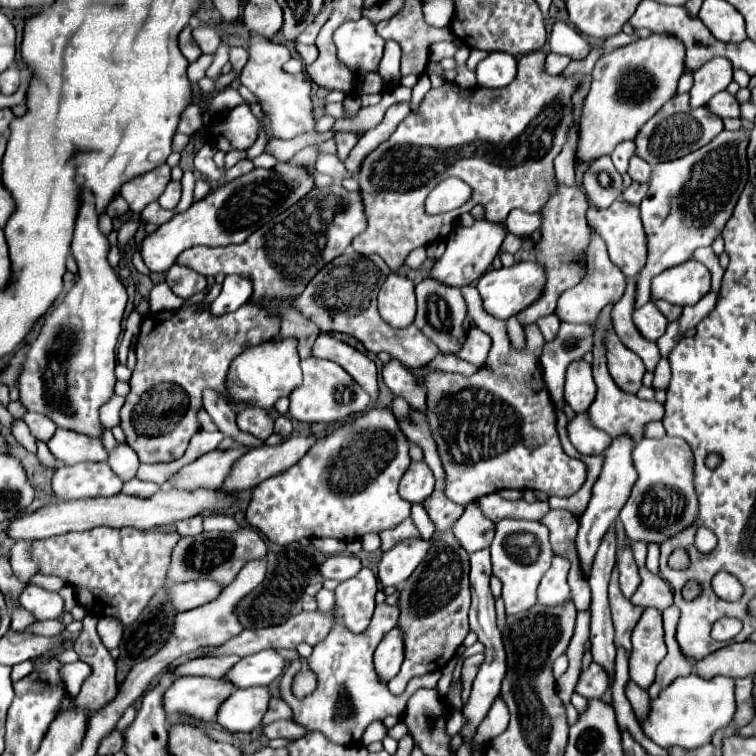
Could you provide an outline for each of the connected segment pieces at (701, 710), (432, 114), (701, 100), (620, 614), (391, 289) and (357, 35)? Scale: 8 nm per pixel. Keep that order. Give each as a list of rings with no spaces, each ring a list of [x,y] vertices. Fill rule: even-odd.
[[[695,673],[687,677],[677,677],[667,689],[659,693],[651,701],[649,715],[641,719],[643,733],[663,749],[683,747],[683,749],[697,749],[711,741],[711,735],[727,727],[735,713],[735,697],[733,697],[733,679],[729,677],[715,677],[715,679],[701,679]]]
[[[533,51],[519,57],[519,75],[515,81],[503,89],[463,89],[455,83],[445,83],[439,89],[431,89],[419,113],[411,113],[395,133],[375,149],[365,165],[361,165],[361,173],[357,175],[361,193],[365,197],[367,209],[367,229],[365,233],[353,239],[353,249],[361,255],[381,255],[391,269],[399,269],[405,257],[421,247],[437,241],[439,237],[445,239],[451,229],[455,227],[461,213],[471,211],[479,197],[485,193],[485,219],[487,221],[505,221],[511,209],[523,209],[525,213],[537,213],[541,209],[541,201],[545,201],[545,193],[549,193],[549,173],[553,171],[553,159],[561,153],[569,129],[573,127],[575,113],[573,113],[573,93],[579,89],[579,79],[567,75],[549,75],[545,71],[545,51]],[[447,177],[459,177],[467,185],[477,187],[477,195],[465,203],[463,207],[441,213],[441,215],[427,215],[425,213],[425,199],[427,195]]]
[[[715,57],[713,61],[693,71],[693,77],[695,85],[689,91],[691,105],[701,107],[707,105],[715,93],[727,89],[727,85],[733,81],[733,65],[725,61],[725,57]]]
[[[617,567],[613,569],[611,583],[609,583],[609,603],[611,603],[611,617],[613,617],[613,627],[615,627],[615,645],[623,647],[627,653],[631,653],[631,631],[633,625],[639,621],[643,609],[633,607],[629,599],[625,599],[619,591],[619,571]]]
[[[391,273],[379,291],[379,315],[393,329],[405,329],[415,319],[413,281]]]
[[[361,17],[359,21],[343,23],[333,35],[337,59],[353,73],[377,71],[383,59],[385,41],[377,35],[375,23]]]

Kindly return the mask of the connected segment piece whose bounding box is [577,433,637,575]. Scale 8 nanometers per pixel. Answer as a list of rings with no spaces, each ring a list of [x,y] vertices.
[[[625,433],[611,441],[611,445],[603,453],[603,469],[601,469],[601,475],[597,477],[597,481],[593,485],[593,497],[589,501],[589,507],[583,513],[583,517],[579,519],[577,551],[579,551],[581,563],[583,563],[583,569],[585,569],[587,575],[589,575],[589,569],[593,565],[593,557],[597,553],[597,545],[601,543],[601,537],[607,533],[607,529],[619,517],[619,511],[625,505],[625,501],[629,499],[631,487],[637,481],[637,471],[633,467],[633,459],[631,459],[633,447],[635,447],[635,441]]]

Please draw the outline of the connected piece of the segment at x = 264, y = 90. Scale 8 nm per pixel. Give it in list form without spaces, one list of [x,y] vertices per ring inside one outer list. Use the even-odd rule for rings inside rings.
[[[251,33],[249,35],[249,61],[241,71],[239,81],[257,97],[257,103],[263,115],[269,119],[269,133],[271,139],[295,139],[303,133],[317,133],[315,131],[315,113],[311,101],[311,81],[307,73],[291,75],[283,71],[283,65],[291,59],[289,49],[275,41],[265,39],[263,35]]]

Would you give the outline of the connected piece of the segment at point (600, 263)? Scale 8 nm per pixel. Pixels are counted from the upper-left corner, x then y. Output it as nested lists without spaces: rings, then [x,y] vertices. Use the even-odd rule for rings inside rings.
[[[593,233],[593,241],[591,241],[589,253],[587,253],[587,273],[585,273],[585,277],[583,277],[583,281],[579,285],[575,285],[573,289],[567,289],[559,297],[555,313],[559,315],[559,319],[565,319],[569,323],[589,323],[589,321],[595,321],[599,317],[599,313],[607,305],[613,305],[613,303],[617,303],[623,297],[625,287],[627,287],[625,275],[609,261],[605,243],[599,237],[595,237],[595,233]]]

